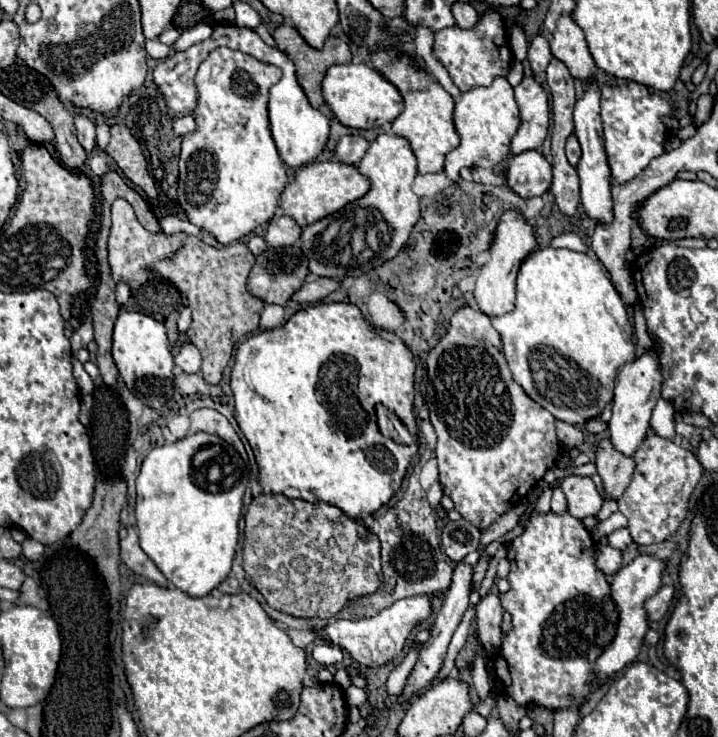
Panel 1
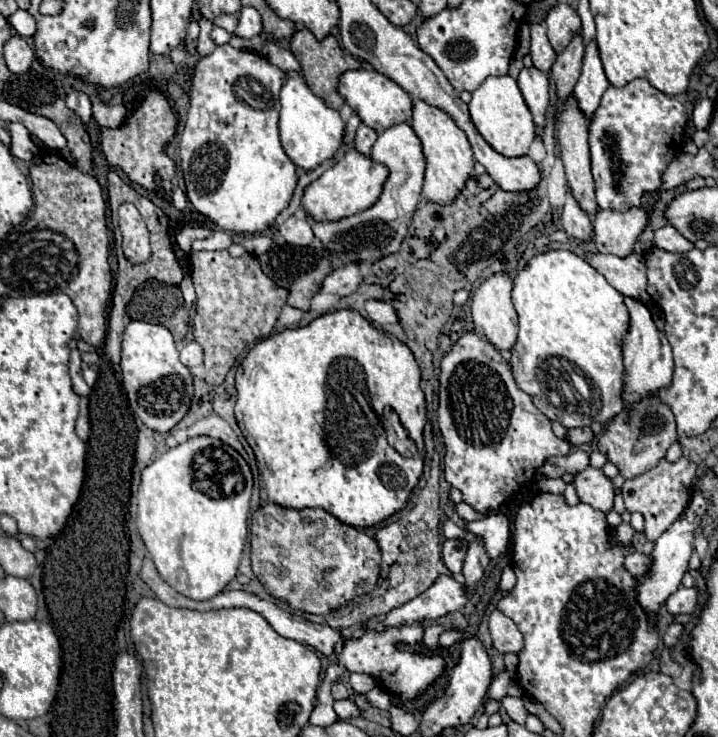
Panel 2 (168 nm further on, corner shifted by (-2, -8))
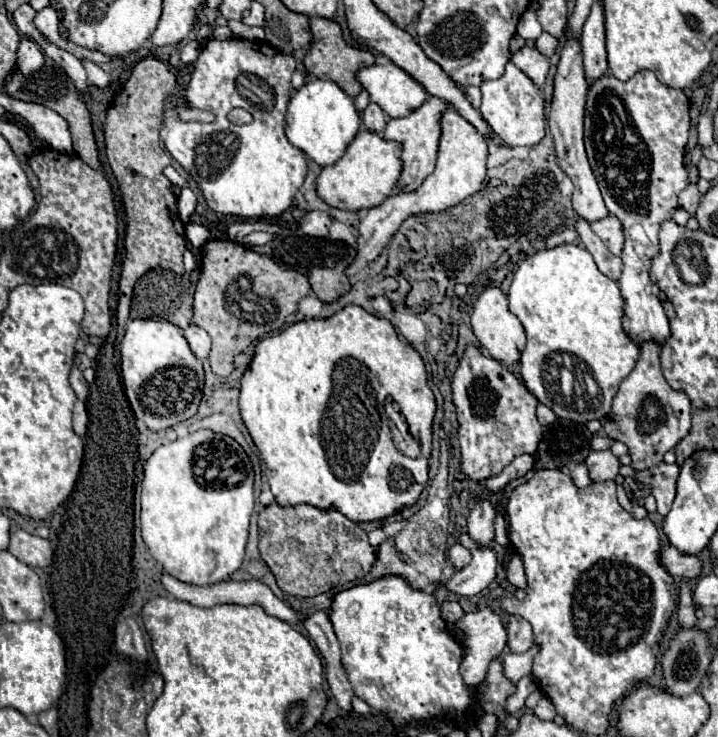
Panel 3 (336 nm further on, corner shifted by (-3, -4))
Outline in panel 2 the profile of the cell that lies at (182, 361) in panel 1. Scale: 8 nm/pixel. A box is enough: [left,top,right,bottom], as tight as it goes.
[180,342,202,370]

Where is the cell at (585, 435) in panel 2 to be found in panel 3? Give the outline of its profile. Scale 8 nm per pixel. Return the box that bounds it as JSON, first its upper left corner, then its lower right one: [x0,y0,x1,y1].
[533,420,591,472]

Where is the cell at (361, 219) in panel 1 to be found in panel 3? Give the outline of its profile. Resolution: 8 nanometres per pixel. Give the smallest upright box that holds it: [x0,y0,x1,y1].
[383,96,451,190]

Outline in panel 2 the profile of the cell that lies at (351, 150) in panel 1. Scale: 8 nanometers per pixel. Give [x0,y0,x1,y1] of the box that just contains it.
[354,124,376,154]

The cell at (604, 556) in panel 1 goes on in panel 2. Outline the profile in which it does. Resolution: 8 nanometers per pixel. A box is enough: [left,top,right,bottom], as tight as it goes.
[624,552,650,578]

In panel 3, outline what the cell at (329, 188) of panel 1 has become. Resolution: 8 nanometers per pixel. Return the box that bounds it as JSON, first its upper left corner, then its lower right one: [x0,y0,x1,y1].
[317,130,403,210]

